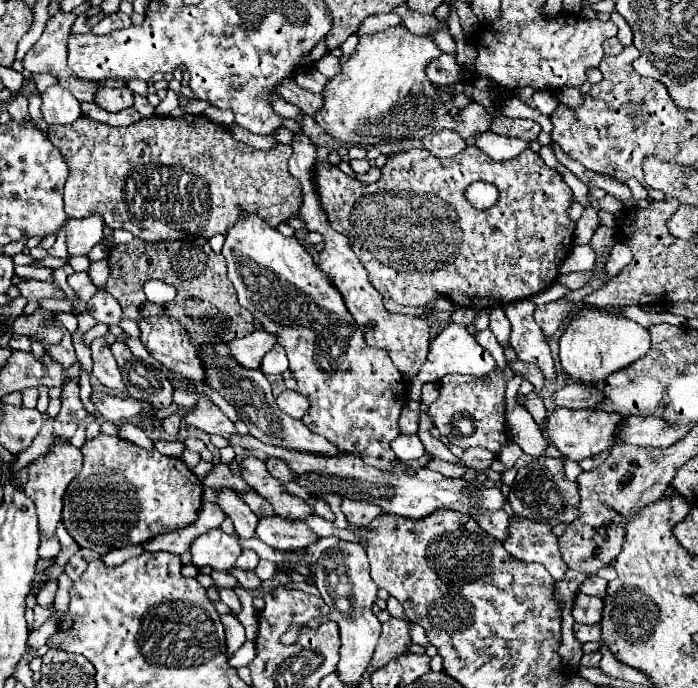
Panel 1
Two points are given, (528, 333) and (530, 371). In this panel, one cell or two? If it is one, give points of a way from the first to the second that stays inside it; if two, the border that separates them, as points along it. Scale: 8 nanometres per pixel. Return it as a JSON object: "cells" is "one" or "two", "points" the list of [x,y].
{"cells":"two","points":[[519,360],[525,361],[526,363],[535,363],[538,367],[540,367],[541,374],[544,374],[545,380],[547,382]]}

